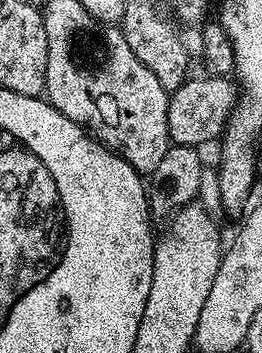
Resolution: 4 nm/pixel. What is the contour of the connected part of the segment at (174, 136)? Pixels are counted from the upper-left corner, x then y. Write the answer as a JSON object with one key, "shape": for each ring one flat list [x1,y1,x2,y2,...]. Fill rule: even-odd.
{"shape":[[227,75,188,76,181,87,170,90,167,102,169,111,169,135,172,145,194,145,204,147,210,141,218,142,227,128,227,121,235,104,239,102,236,82]]}

